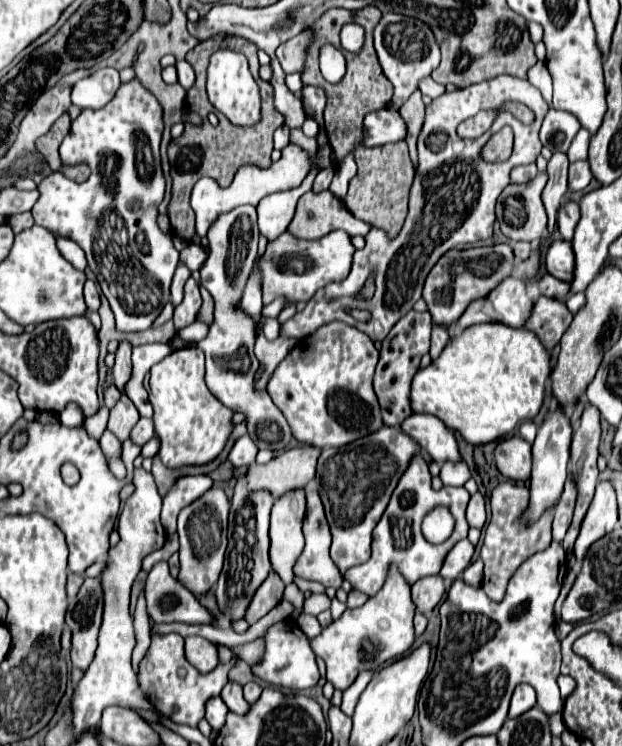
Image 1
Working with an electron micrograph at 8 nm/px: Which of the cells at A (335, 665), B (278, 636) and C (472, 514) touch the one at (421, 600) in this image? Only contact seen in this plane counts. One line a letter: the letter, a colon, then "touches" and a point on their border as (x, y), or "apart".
A: touches (412, 600)
B: apart
C: apart

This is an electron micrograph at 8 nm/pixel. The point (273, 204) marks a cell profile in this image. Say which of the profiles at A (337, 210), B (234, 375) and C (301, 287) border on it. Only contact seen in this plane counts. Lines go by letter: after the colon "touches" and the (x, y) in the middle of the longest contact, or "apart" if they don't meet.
A: touches (296, 207)
B: touches (257, 221)
C: touches (278, 236)

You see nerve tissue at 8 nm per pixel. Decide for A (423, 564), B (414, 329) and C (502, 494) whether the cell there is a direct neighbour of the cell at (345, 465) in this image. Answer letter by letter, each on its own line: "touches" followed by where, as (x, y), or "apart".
A: touches (400, 476)
B: touches (392, 425)
C: apart

